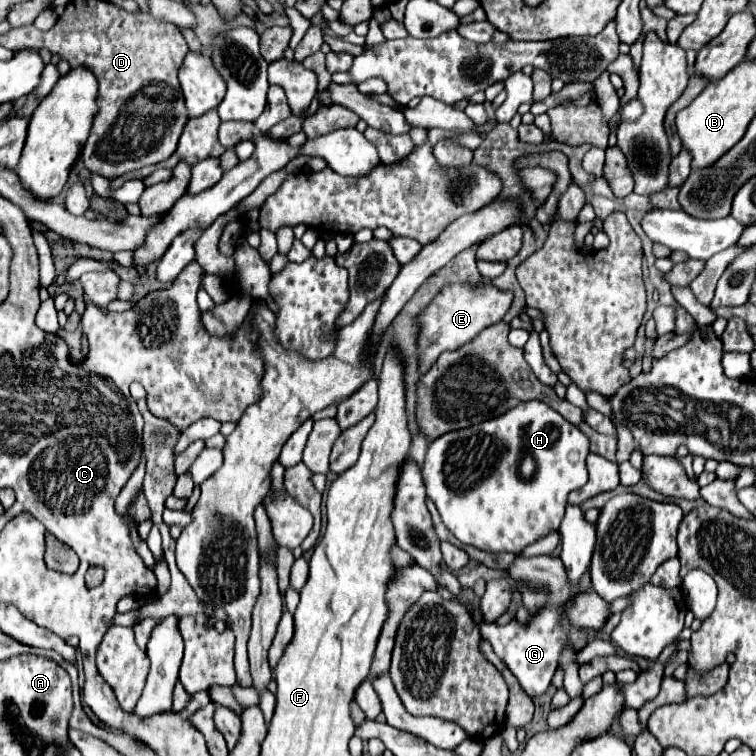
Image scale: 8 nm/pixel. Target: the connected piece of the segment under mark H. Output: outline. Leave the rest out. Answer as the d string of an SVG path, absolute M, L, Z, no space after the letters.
M523 401L491 421L451 431L435 439L427 449L423 481L443 523L461 543L473 545L481 551L511 551L519 555L529 543L559 529L567 495L587 483L587 455L589 437L577 425L559 417L559 413L543 401Z

